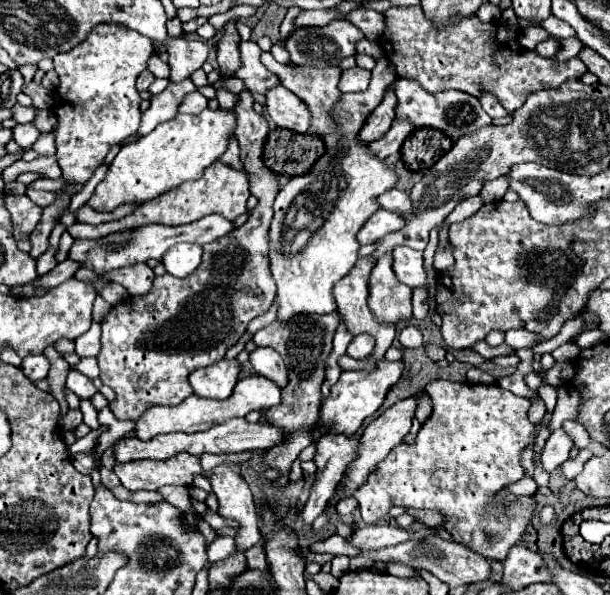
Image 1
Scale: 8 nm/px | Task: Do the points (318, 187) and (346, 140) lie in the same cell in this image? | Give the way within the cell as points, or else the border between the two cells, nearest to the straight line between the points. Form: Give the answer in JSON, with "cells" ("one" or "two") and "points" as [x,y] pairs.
{"cells":"one","points":[[331,165]]}

